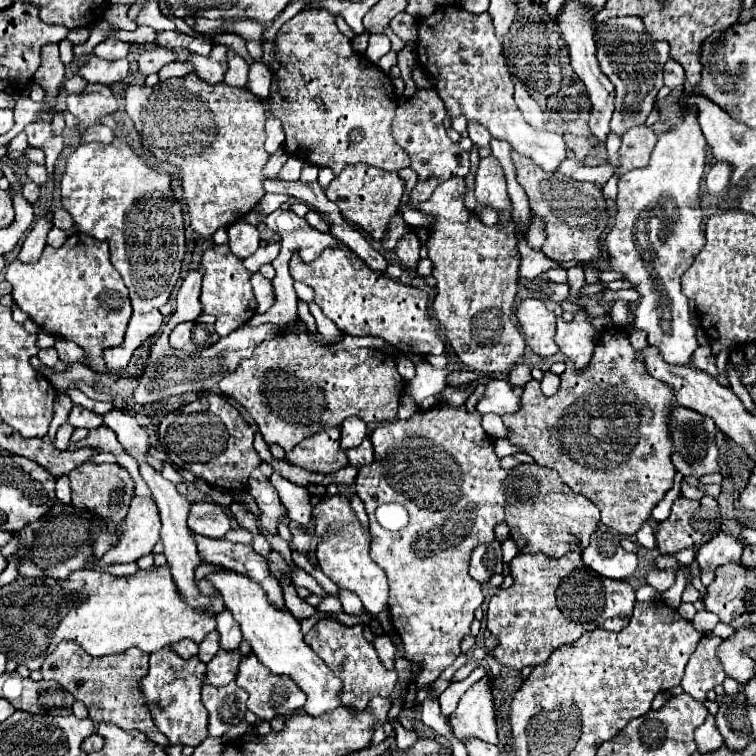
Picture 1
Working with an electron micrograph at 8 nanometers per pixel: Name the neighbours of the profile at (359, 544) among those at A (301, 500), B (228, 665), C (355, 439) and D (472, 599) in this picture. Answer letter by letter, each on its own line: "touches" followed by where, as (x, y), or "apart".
A: touches (312, 509)
B: apart
C: apart
D: touches (379, 567)

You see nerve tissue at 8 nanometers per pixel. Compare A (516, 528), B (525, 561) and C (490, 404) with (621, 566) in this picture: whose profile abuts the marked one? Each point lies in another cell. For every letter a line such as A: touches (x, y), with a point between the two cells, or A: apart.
A: touches (590, 537)
B: touches (597, 572)
C: apart

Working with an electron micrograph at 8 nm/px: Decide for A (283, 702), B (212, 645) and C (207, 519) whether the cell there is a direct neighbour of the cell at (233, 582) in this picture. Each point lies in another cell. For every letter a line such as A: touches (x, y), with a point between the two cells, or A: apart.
A: touches (282, 675)
B: apart
C: apart

